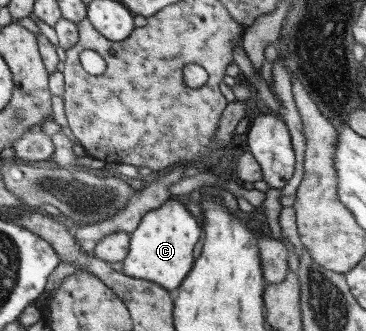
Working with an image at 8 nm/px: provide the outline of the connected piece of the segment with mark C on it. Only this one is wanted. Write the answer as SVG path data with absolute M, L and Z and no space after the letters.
M172 199L165 200L162 206L145 212L138 226L129 234L129 253L123 260L122 272L132 278L149 280L175 293L195 263L194 248L199 244L200 234L202 234L200 221L190 213L186 204Z

